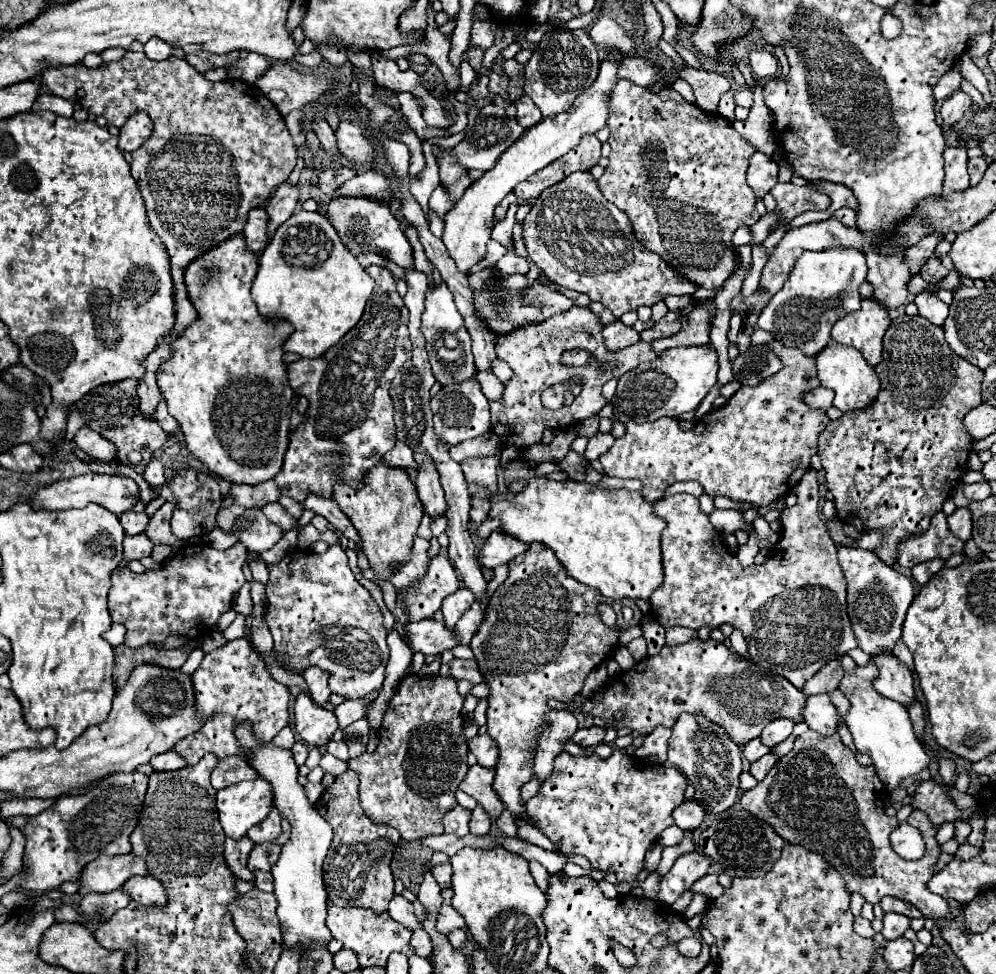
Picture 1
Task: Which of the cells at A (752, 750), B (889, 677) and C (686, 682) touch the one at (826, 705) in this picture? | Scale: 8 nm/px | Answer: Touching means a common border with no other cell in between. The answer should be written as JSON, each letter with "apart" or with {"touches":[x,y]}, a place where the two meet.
{"A":"apart","B":"apart","C":{"touches":[802,708]}}

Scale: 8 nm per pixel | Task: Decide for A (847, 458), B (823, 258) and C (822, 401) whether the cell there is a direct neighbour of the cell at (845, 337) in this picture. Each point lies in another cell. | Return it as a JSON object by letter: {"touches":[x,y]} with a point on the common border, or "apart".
{"A":{"touches":[882,344]},"B":{"touches":[841,317]},"C":"apart"}

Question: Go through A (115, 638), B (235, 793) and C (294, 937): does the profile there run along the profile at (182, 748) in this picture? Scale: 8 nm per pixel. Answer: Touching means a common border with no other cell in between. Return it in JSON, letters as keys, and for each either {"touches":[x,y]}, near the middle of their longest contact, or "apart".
{"A":"apart","B":"apart","C":{"touches":[252,735]}}

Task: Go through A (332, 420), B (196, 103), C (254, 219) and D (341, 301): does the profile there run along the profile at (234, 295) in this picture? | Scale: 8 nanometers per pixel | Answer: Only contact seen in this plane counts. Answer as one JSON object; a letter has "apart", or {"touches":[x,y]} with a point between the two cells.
{"A":{"touches":[283,455]},"B":{"touches":[185,283]},"C":{"touches":[247,245]},"D":{"touches":[262,313]}}

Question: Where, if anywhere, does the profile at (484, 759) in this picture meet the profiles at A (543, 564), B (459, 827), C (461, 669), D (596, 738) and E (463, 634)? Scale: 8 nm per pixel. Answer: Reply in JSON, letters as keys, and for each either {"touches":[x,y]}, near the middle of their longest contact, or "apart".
{"A":{"touches":[496,747]},"B":"apart","C":"apart","D":"apart","E":"apart"}

